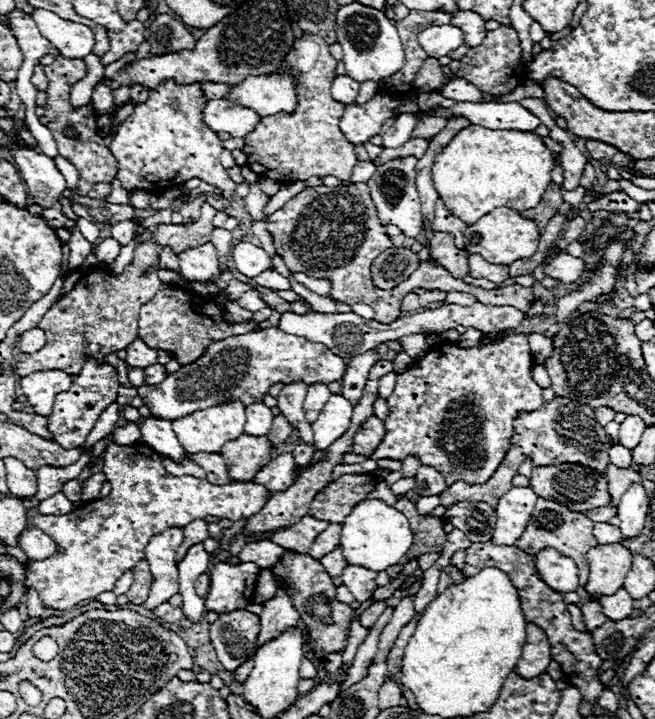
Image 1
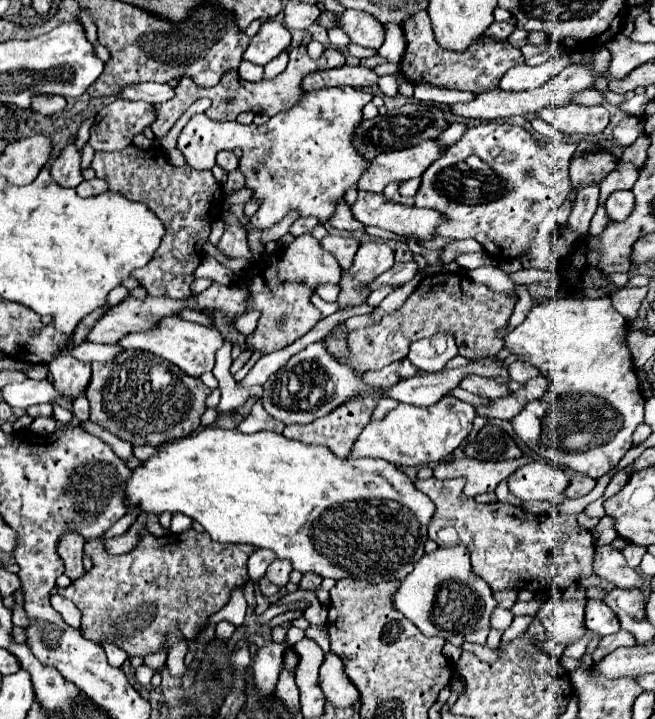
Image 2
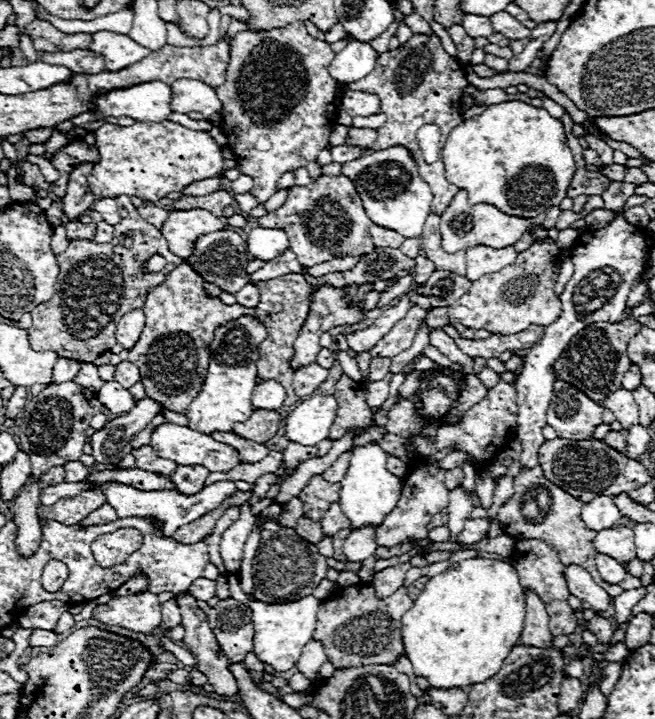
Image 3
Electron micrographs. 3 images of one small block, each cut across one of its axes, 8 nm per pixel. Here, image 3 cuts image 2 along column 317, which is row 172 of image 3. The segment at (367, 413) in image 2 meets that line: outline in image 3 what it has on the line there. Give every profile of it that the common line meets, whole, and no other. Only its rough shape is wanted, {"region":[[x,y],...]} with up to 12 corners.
{"region":[[414,34],[344,86],[380,96],[372,150],[410,148],[438,216],[458,194],[416,132],[462,122],[464,68],[436,34]]}

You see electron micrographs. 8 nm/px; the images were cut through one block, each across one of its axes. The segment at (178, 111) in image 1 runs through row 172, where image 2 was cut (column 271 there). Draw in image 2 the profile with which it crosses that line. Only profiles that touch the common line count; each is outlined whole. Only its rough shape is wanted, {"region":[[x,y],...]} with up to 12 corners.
{"region":[[306,92],[262,126],[192,116],[196,170],[244,152],[272,228],[292,210],[326,224],[368,162],[352,134],[370,92]]}

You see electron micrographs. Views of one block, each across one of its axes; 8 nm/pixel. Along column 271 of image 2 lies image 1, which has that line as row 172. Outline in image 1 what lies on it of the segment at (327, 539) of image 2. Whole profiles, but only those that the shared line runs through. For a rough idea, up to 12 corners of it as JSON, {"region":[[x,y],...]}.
{"region":[[468,126],[434,160],[464,224],[538,206],[552,152],[534,132]]}

